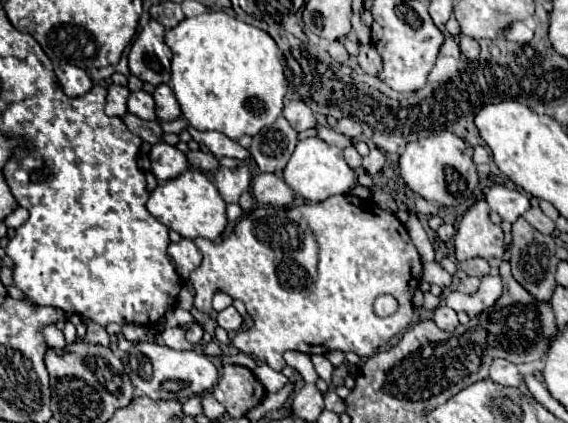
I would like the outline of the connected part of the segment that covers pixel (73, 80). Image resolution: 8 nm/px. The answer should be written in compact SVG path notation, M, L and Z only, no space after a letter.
M73 65L57 67L55 75L57 75L65 95L69 95L69 97L81 97L81 95L89 93L93 87L93 81L89 79L89 75L83 69L73 67Z

